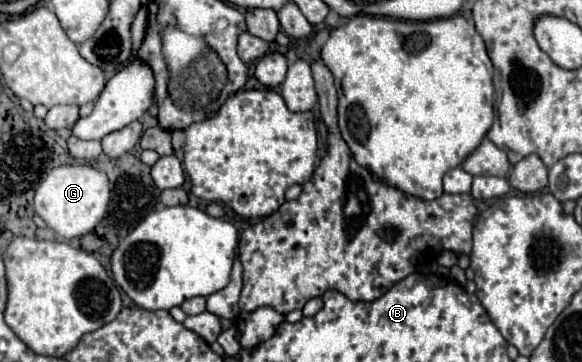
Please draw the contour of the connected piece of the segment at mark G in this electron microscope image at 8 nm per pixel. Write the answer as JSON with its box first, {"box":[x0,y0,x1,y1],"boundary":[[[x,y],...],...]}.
{"box":[34,164,110,238],"boundary":[[[64,164],[52,168],[46,178],[38,184],[34,196],[34,210],[42,220],[62,238],[78,238],[92,232],[106,214],[110,202],[110,182],[102,170],[92,166],[78,166],[78,164]]]}

